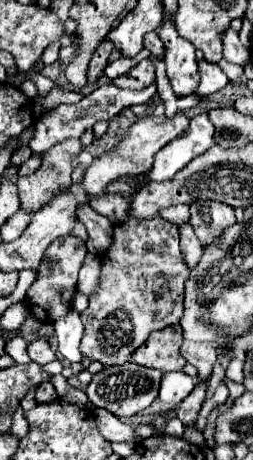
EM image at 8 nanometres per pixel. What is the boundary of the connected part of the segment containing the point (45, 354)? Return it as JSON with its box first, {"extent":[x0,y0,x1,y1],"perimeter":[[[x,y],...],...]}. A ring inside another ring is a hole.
{"extent":[28,339,56,365],"perimeter":[[[38,339],[38,341],[30,343],[30,345],[28,345],[28,355],[30,355],[32,361],[38,363],[38,365],[46,365],[46,363],[50,363],[50,361],[56,359],[56,355],[54,355],[54,351],[50,349],[50,345],[48,345],[46,339]]]}

